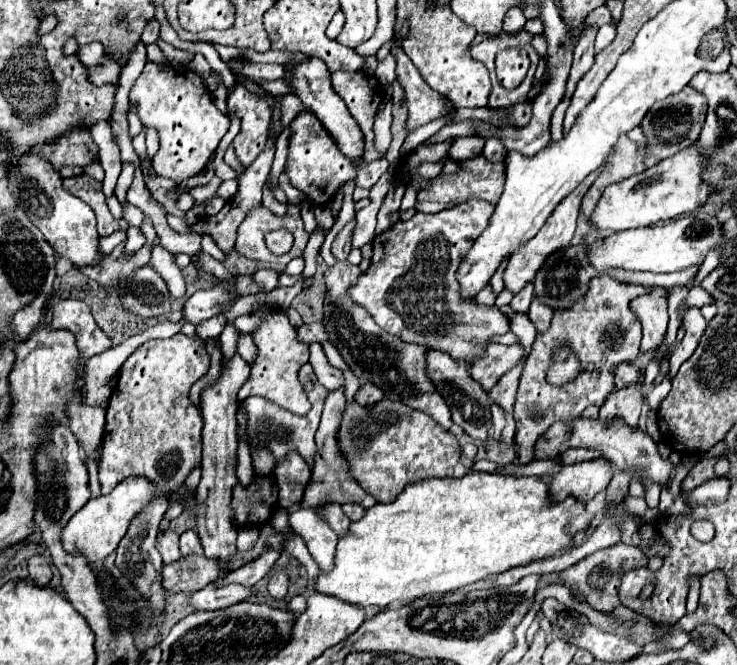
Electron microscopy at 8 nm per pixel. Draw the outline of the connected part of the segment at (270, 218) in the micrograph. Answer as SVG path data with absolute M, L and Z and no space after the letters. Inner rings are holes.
M259 206L250 210L248 218L240 224L238 240L236 240L236 252L244 254L246 258L256 258L256 260L272 262L272 264L288 264L292 258L302 256L306 242L308 242L308 232L304 230L298 208L288 208L286 218L276 218L268 208ZM274 230L292 232L294 246L290 252L278 256L266 248L264 236L268 232L274 232Z

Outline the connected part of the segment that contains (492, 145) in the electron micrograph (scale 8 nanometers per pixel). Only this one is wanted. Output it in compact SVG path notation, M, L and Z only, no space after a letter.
M499 138L486 139L483 155L493 163L506 162L506 149Z

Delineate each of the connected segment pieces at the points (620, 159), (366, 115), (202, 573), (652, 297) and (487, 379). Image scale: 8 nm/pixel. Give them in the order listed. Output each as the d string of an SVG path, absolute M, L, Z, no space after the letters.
M620 136L614 150L610 152L610 158L608 158L602 174L596 178L596 182L590 186L590 190L586 192L586 196L582 200L582 206L580 206L582 216L586 216L590 222L590 216L594 212L602 192L610 184L622 182L622 180L626 180L642 170L644 170L644 162L640 160L640 150L638 150L636 142L628 140L626 136Z
M334 72L330 76L332 80L332 88L334 92L346 102L350 114L354 116L354 120L358 122L362 134L364 134L364 162L372 162L376 160L380 154L374 148L374 132L372 132L372 124L374 124L374 114L378 110L378 104L381 104L384 96L384 89L372 74L364 74L364 72Z
M190 554L186 558L176 560L162 570L164 588L170 592L192 592L200 590L208 582L220 576L220 564L206 556Z
M652 288L648 294L642 294L630 302L630 310L636 314L638 322L642 324L642 354L656 354L658 344L662 342L668 326L668 292L664 288Z
M492 344L488 346L488 354L484 354L484 360L476 362L476 366L470 366L470 374L482 384L484 390L490 390L502 378L502 374L512 370L522 358L524 348L520 344Z

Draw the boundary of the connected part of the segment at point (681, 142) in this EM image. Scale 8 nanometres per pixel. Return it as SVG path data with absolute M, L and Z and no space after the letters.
M684 88L680 90L678 94L672 94L668 96L666 100L660 100L656 102L644 116L640 128L646 136L646 150L652 154L652 156L658 156L658 158L668 158L672 156L674 152L694 144L700 136L700 128L704 124L704 118L706 118L706 102L702 100L702 94L692 90L692 88Z

